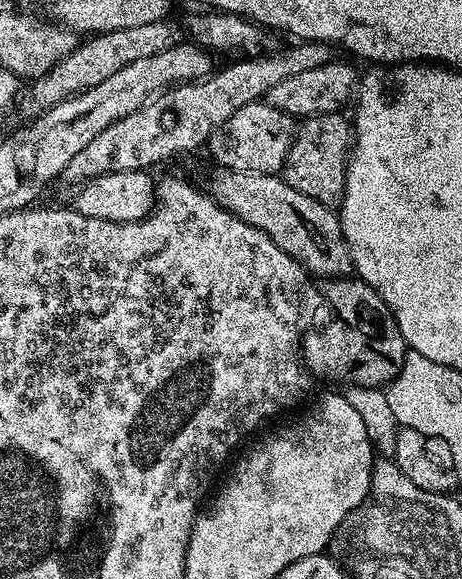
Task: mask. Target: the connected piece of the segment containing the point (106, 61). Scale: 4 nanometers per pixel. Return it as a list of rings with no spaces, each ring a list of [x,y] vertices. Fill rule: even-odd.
[[[166,19],[161,22],[149,22],[136,28],[102,32],[92,36],[87,43],[78,44],[74,51],[66,55],[61,62],[44,75],[32,82],[31,93],[41,107],[50,108],[68,96],[79,94],[95,87],[115,71],[137,60],[159,54],[174,47],[181,41],[178,27]]]

